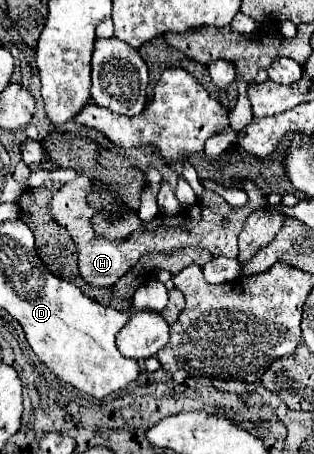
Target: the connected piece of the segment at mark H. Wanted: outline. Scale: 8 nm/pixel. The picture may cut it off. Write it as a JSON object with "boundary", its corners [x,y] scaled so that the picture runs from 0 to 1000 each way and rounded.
{"boundary":[[[245,385],[239,399],[207,403],[169,434],[156,460],[169,482],[201,496],[232,531],[245,535],[245,553],[252,553],[252,601],[258,610],[303,628],[303,632],[354,632],[379,610],[392,610],[436,575],[443,566],[455,566],[475,553],[551,553],[551,548],[576,548],[583,535],[627,535],[634,544],[672,553],[678,566],[717,562],[717,566],[758,566],[758,520],[761,509],[774,504],[774,491],[793,474],[793,465],[812,460],[850,460],[850,434],[831,425],[831,416],[780,394],[774,399],[774,416],[787,421],[787,447],[774,456],[736,456],[710,434],[697,434],[678,421],[646,421],[646,430],[634,434],[627,452],[640,460],[640,487],[615,487],[602,469],[576,465],[564,478],[538,478],[525,469],[500,469],[481,487],[449,491],[449,504],[436,504],[436,513],[417,513],[417,522],[385,526],[385,531],[347,531],[334,522],[303,518],[303,509],[290,504],[290,478],[309,469],[303,456],[290,456],[277,447],[277,430],[290,425],[290,399],[277,385]]]}

